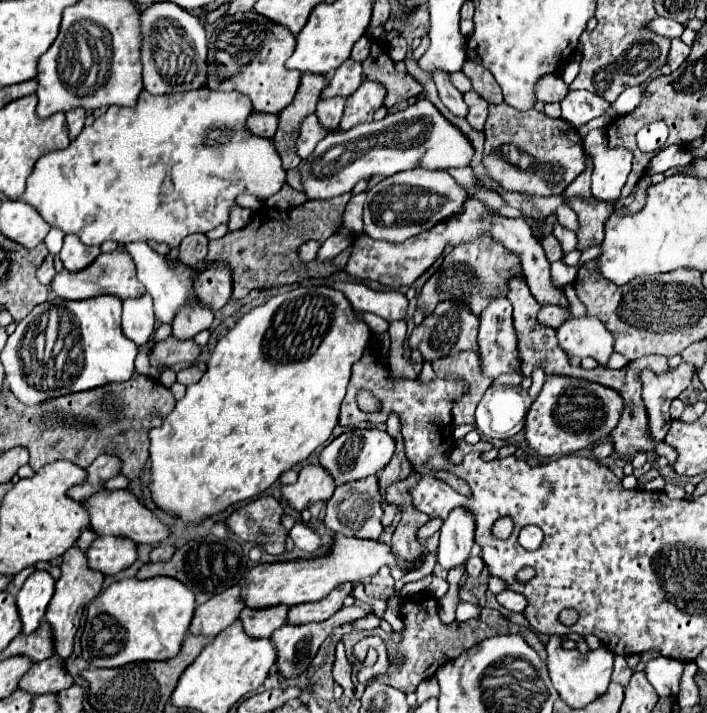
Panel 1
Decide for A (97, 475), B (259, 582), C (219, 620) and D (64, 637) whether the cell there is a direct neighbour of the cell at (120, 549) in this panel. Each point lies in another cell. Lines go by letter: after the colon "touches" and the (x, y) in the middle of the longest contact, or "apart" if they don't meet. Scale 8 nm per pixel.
A: apart
B: apart
C: apart
D: touches (91, 568)

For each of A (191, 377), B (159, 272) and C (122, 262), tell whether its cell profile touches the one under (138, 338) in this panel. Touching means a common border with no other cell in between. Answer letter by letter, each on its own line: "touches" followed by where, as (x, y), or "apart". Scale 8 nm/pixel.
A: apart
B: touches (152, 306)
C: touches (133, 297)

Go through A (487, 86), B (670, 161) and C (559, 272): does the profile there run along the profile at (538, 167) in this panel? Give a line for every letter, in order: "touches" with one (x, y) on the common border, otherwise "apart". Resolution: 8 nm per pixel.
A: touches (495, 104)
B: apart
C: apart

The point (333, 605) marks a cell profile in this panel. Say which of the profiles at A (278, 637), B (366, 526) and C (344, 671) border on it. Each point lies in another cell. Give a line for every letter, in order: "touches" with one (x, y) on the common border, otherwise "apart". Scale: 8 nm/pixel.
A: touches (313, 621)
B: apart
C: apart

